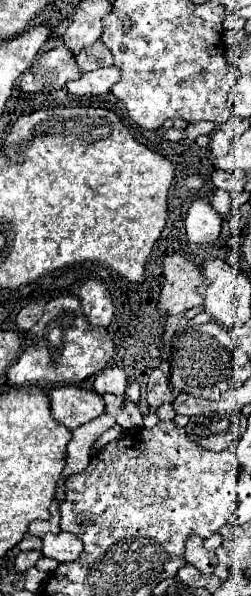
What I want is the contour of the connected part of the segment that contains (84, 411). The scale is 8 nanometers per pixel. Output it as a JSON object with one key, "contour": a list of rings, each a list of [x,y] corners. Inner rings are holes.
{"contour":[[[56,386],[48,392],[52,418],[70,432],[104,414],[104,400],[92,390],[78,386]]]}

